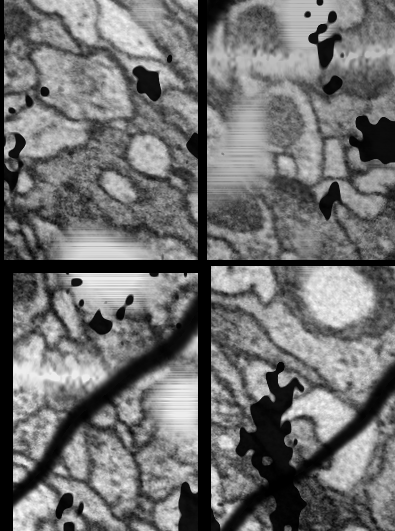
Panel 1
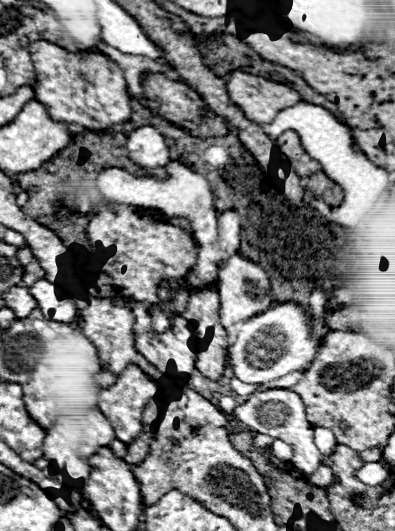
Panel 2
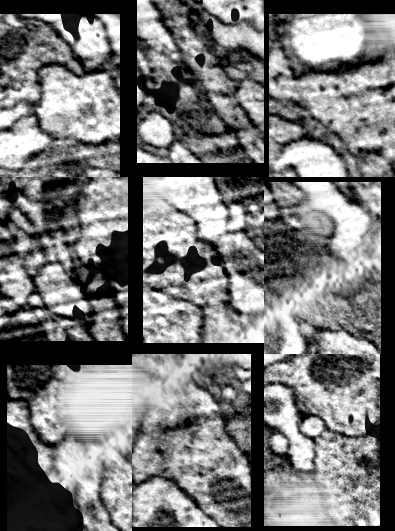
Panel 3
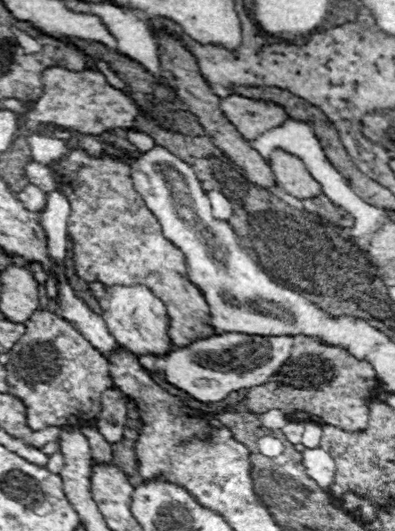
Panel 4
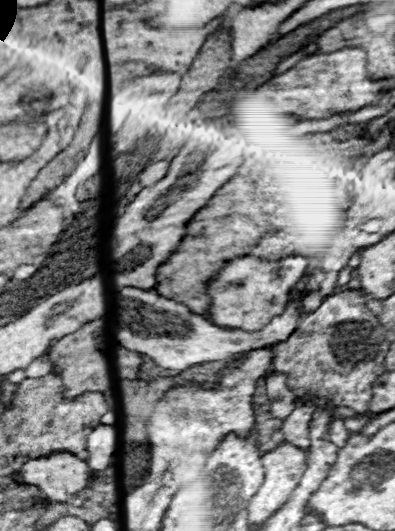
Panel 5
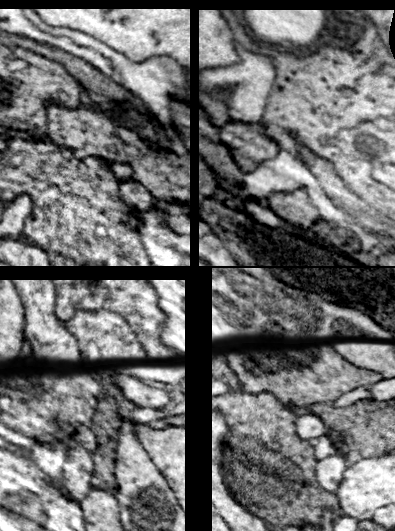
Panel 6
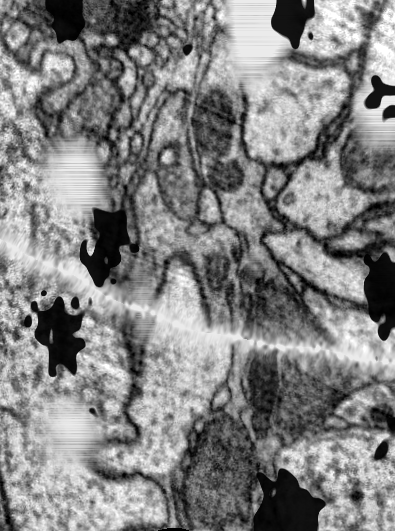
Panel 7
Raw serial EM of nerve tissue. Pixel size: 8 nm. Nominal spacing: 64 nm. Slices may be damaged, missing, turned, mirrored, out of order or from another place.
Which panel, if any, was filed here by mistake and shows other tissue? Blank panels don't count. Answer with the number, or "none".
7

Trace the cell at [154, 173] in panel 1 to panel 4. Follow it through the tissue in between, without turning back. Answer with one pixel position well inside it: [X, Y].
[143, 141]

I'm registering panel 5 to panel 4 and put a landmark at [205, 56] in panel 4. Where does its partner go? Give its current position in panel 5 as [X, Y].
[195, 32]

